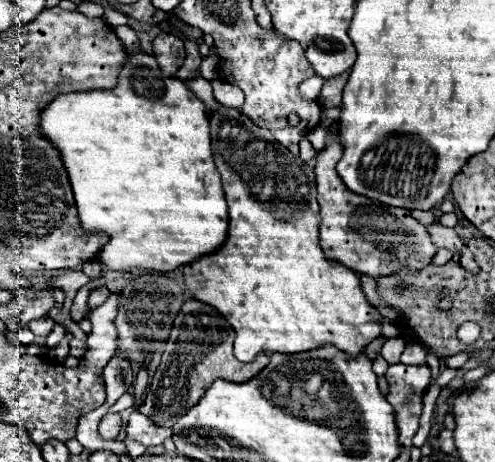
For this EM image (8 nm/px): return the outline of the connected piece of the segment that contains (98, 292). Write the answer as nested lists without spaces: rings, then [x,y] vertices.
[[[106,286],[94,288],[94,290],[90,292],[90,296],[88,296],[88,306],[90,306],[90,308],[96,308],[96,306],[104,304],[104,302],[108,300],[108,294],[110,294],[110,290],[108,290]]]

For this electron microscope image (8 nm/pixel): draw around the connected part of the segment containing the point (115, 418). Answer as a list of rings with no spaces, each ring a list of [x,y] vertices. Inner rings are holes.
[[[106,414],[102,418],[98,430],[100,430],[100,436],[104,440],[116,440],[120,430],[122,430],[122,418],[120,418],[120,414]]]

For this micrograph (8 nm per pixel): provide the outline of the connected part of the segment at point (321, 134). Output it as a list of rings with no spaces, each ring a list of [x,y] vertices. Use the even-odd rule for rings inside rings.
[[[312,128],[308,134],[306,134],[306,138],[312,142],[312,146],[314,146],[314,150],[322,150],[322,146],[324,146],[324,142],[326,142],[326,128]]]

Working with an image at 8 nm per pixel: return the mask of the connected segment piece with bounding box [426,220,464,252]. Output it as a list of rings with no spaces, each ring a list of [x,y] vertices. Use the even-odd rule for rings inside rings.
[[[434,220],[430,226],[426,226],[426,230],[428,230],[432,242],[434,242],[438,248],[448,248],[448,250],[458,250],[458,252],[460,252],[462,246],[464,246],[462,238],[460,238],[452,228],[442,226],[442,224],[436,222],[436,220]]]

